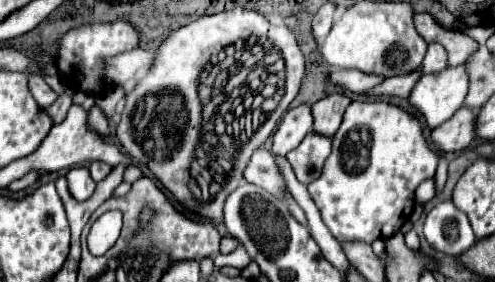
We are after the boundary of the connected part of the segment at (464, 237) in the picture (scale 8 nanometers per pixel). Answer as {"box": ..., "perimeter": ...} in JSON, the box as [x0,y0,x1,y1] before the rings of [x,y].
{"box":[423,199,475,257],"perimeter":[[[453,199],[447,201],[439,201],[425,217],[425,227],[423,227],[423,235],[429,241],[429,245],[439,251],[439,253],[447,253],[449,257],[459,257],[463,251],[467,251],[473,243],[475,243],[475,235],[473,229],[469,225],[469,219],[465,217],[465,213],[461,213],[455,205]]]}

